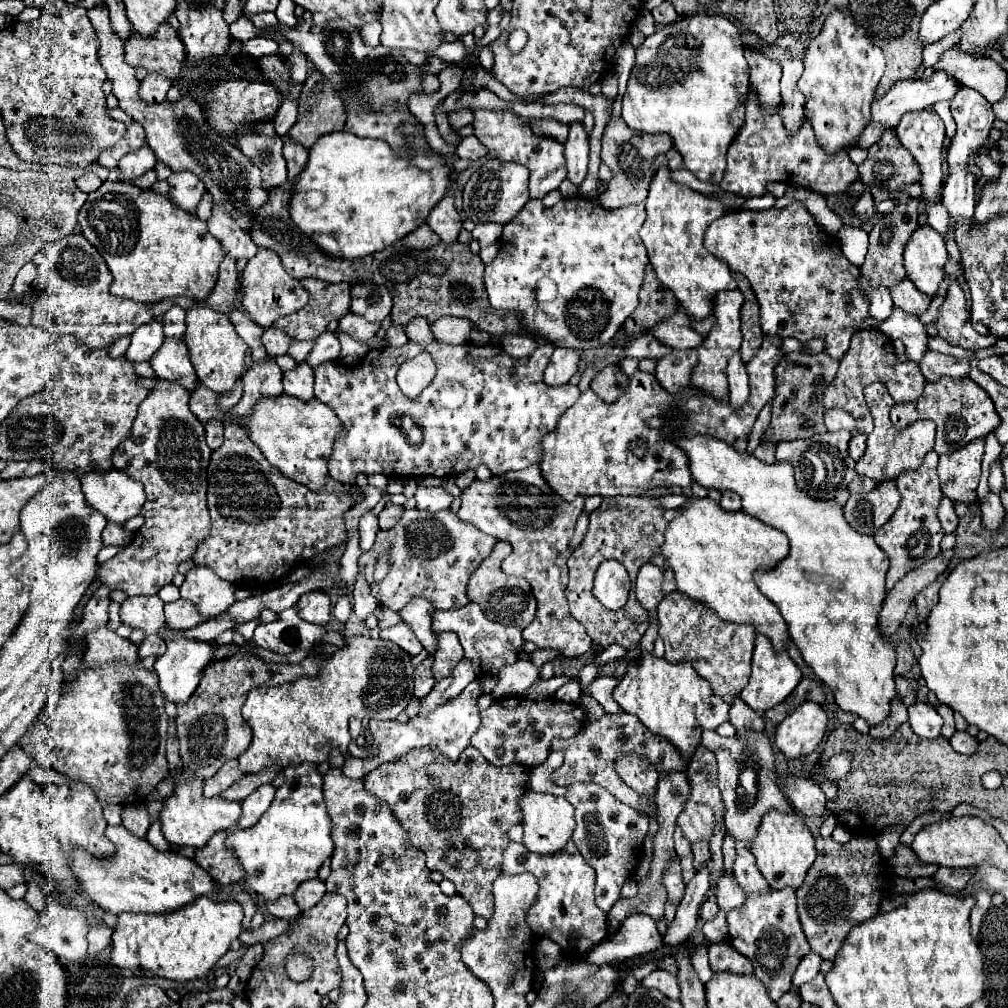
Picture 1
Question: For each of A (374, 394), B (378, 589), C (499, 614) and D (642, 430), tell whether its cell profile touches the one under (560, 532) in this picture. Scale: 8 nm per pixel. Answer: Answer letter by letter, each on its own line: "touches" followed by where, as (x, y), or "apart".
A: touches (516, 470)
B: touches (476, 527)
C: touches (519, 576)
D: touches (554, 490)

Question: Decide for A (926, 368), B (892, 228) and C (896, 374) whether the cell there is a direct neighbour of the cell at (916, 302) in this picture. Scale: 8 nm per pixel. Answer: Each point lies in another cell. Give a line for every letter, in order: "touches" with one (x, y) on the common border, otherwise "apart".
A: apart
B: touches (896, 282)
C: apart

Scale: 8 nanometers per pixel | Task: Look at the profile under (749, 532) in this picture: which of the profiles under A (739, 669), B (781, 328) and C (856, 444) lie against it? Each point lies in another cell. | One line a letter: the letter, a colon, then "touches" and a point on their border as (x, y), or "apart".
A: touches (716, 612)
B: apart
C: apart

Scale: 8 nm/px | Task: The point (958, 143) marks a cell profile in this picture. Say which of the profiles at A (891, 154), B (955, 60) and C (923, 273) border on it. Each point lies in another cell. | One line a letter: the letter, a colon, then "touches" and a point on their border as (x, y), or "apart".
A: apart
B: touches (977, 91)
C: touches (946, 247)

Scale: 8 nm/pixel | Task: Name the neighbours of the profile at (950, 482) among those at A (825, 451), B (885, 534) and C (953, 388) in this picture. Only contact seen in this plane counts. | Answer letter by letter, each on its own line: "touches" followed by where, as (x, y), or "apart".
A: apart
B: touches (938, 476)
C: touches (962, 446)

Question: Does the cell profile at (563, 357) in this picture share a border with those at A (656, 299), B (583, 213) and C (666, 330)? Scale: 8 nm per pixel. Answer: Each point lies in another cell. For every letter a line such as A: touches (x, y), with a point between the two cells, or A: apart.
A: apart
B: touches (568, 349)
C: apart

